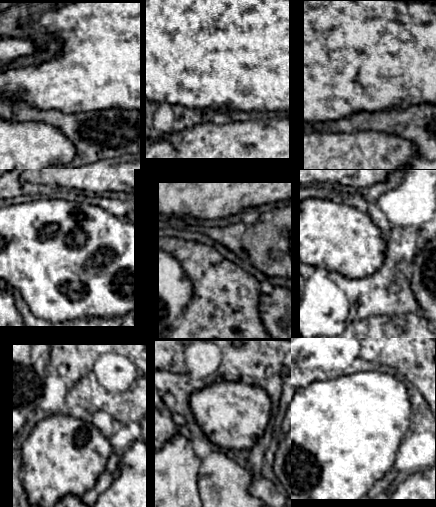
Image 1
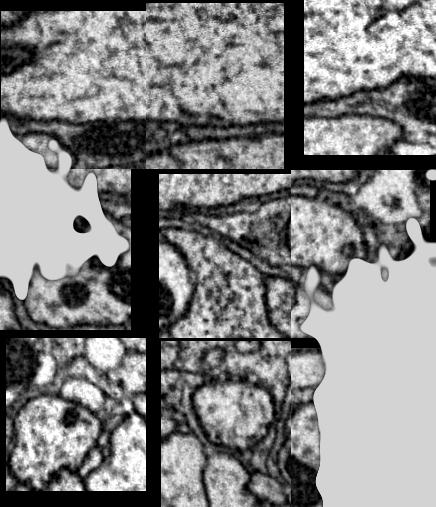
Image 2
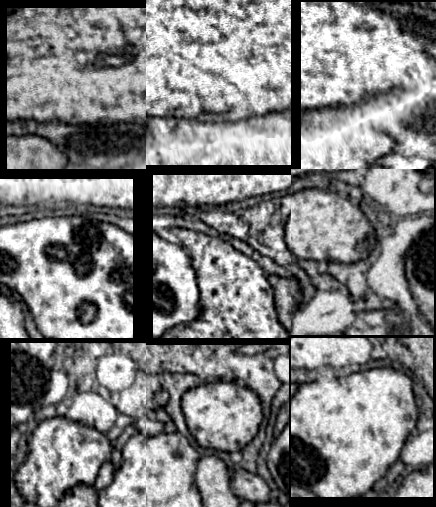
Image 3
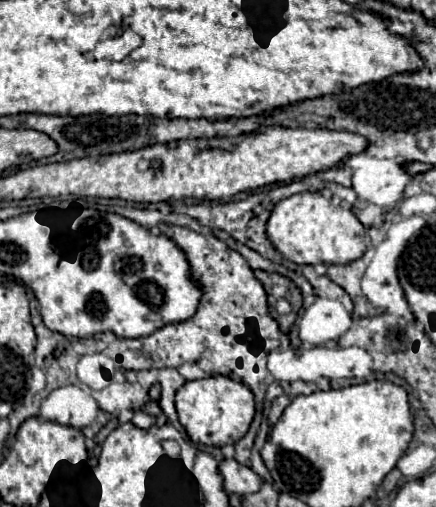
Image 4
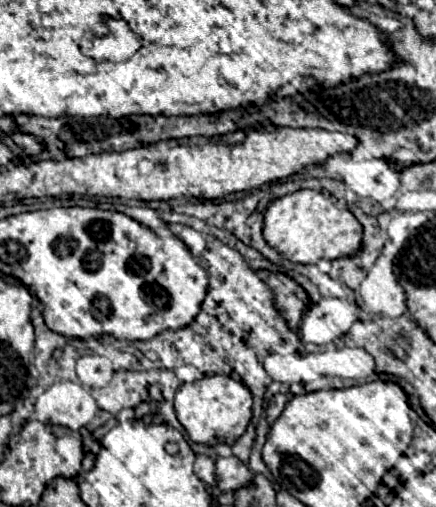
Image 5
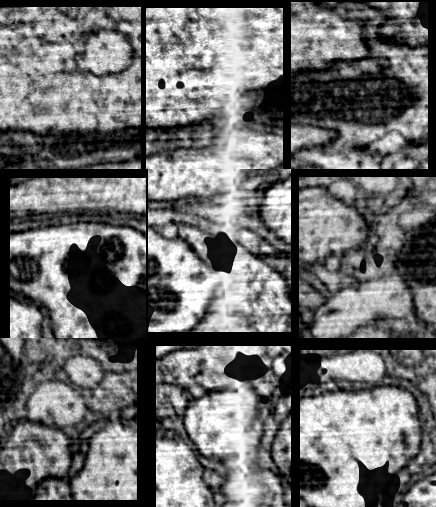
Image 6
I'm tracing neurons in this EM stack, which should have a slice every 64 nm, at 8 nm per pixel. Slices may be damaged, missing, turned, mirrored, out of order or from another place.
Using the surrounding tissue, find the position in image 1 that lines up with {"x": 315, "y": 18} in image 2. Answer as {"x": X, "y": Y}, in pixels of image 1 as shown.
{"x": 316, "y": 34}

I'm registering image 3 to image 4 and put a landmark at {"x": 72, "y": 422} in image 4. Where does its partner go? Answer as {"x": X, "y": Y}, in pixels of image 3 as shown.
{"x": 90, "y": 425}

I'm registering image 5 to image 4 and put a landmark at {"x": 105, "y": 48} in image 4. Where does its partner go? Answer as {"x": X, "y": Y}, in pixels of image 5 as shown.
{"x": 105, "y": 48}

